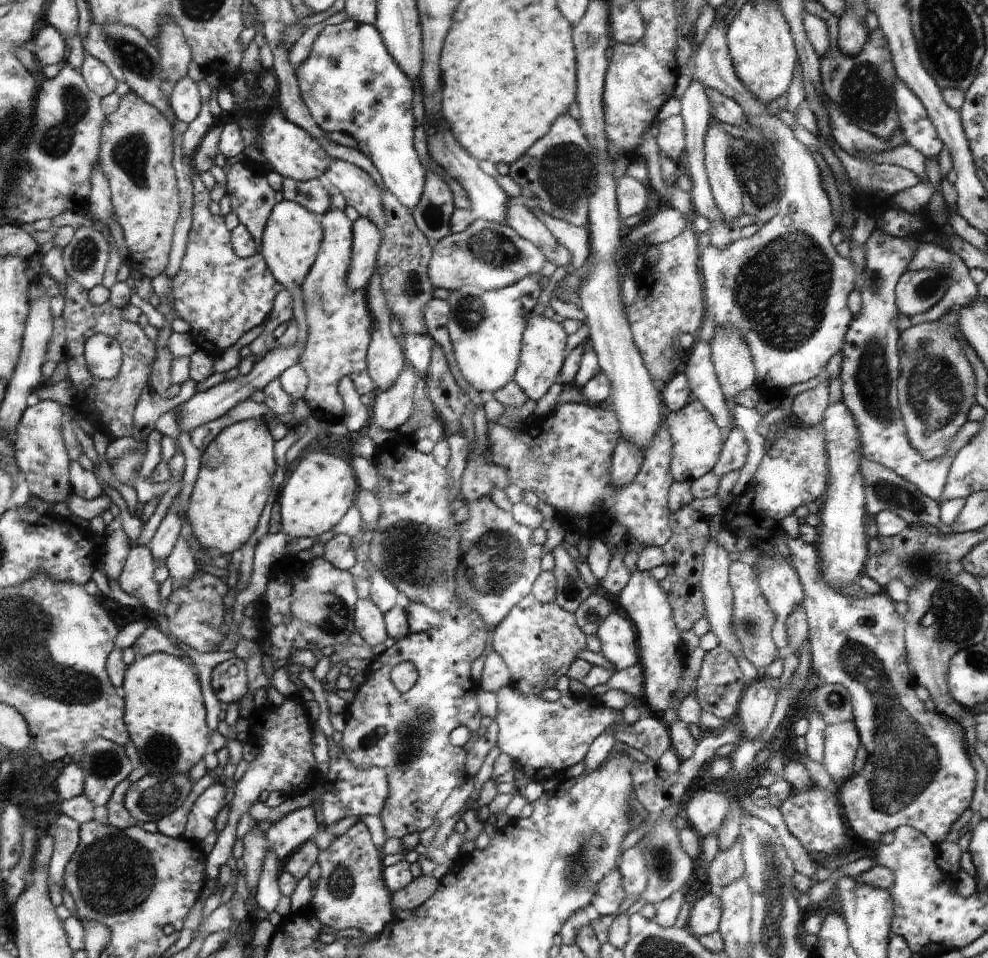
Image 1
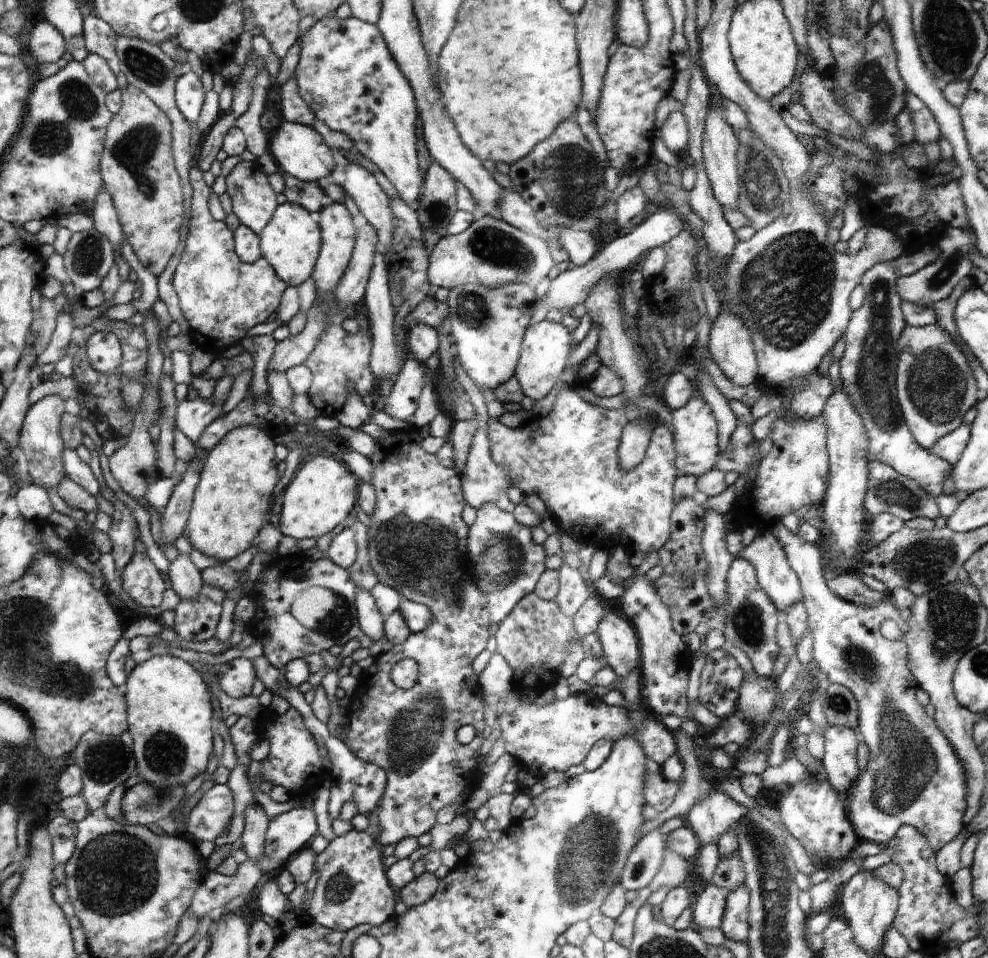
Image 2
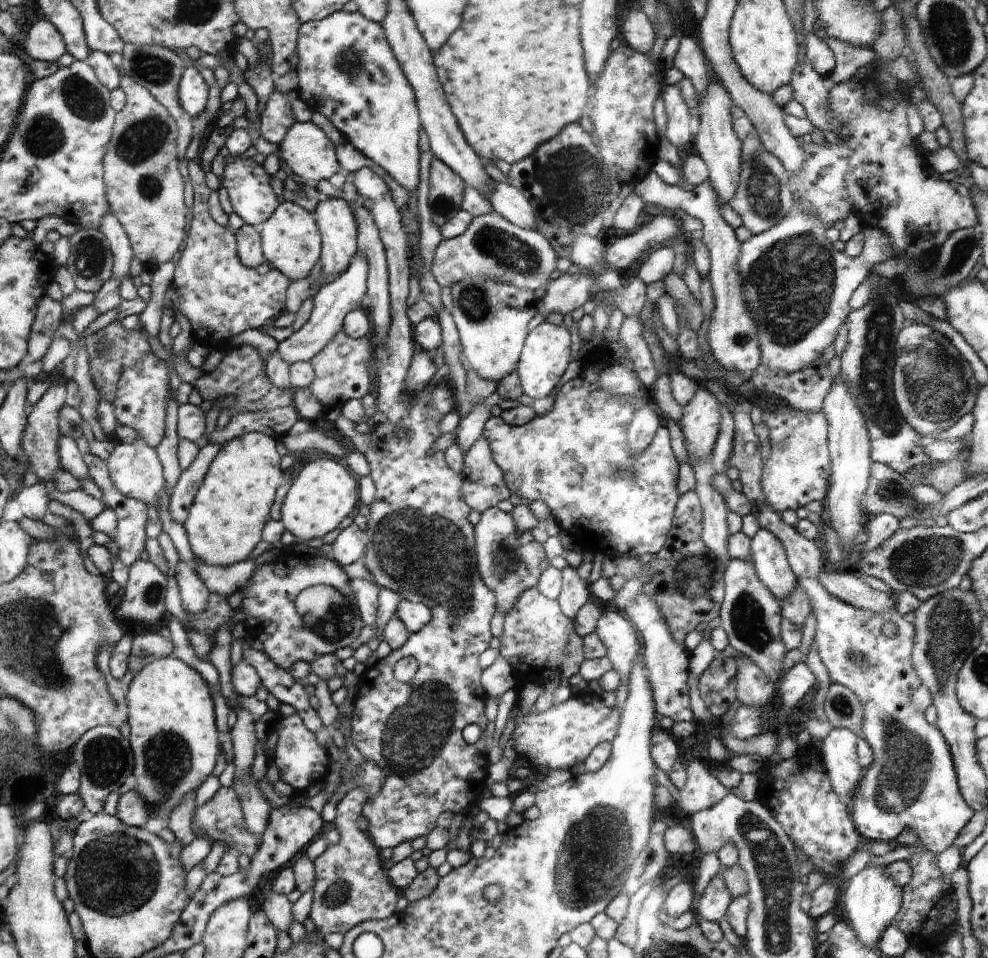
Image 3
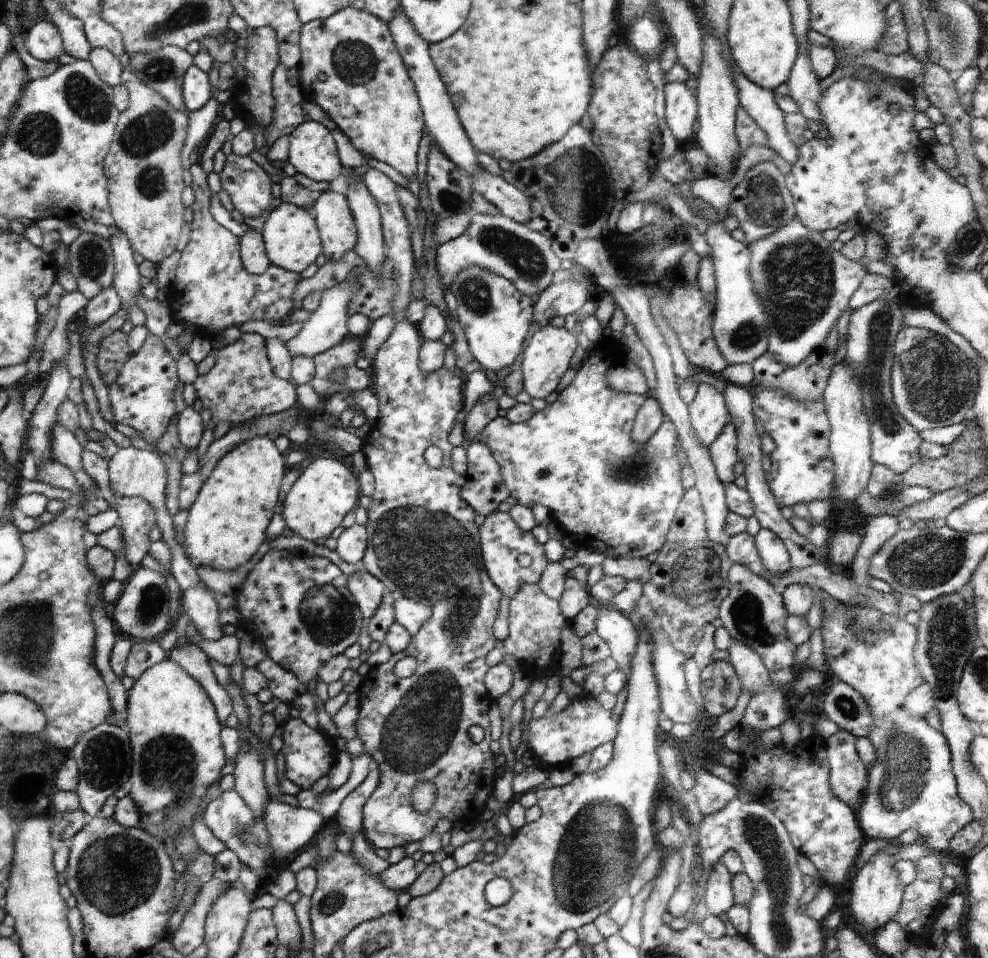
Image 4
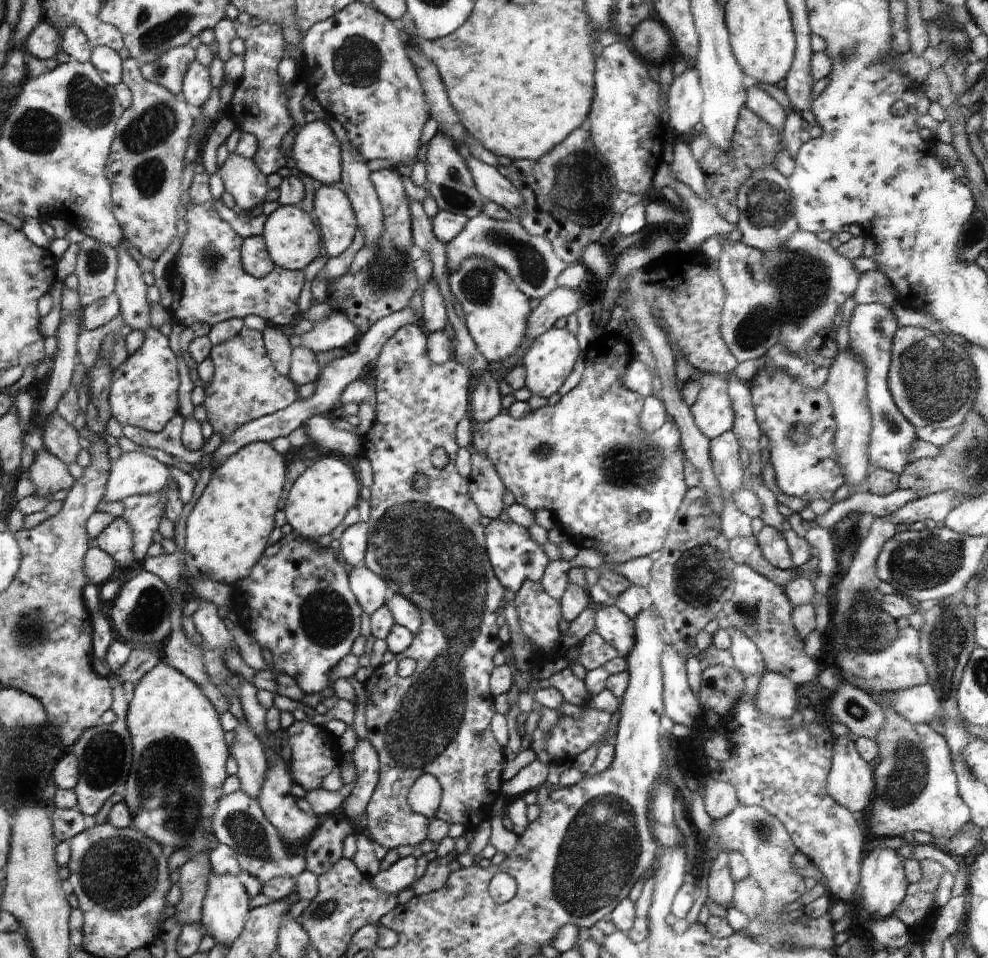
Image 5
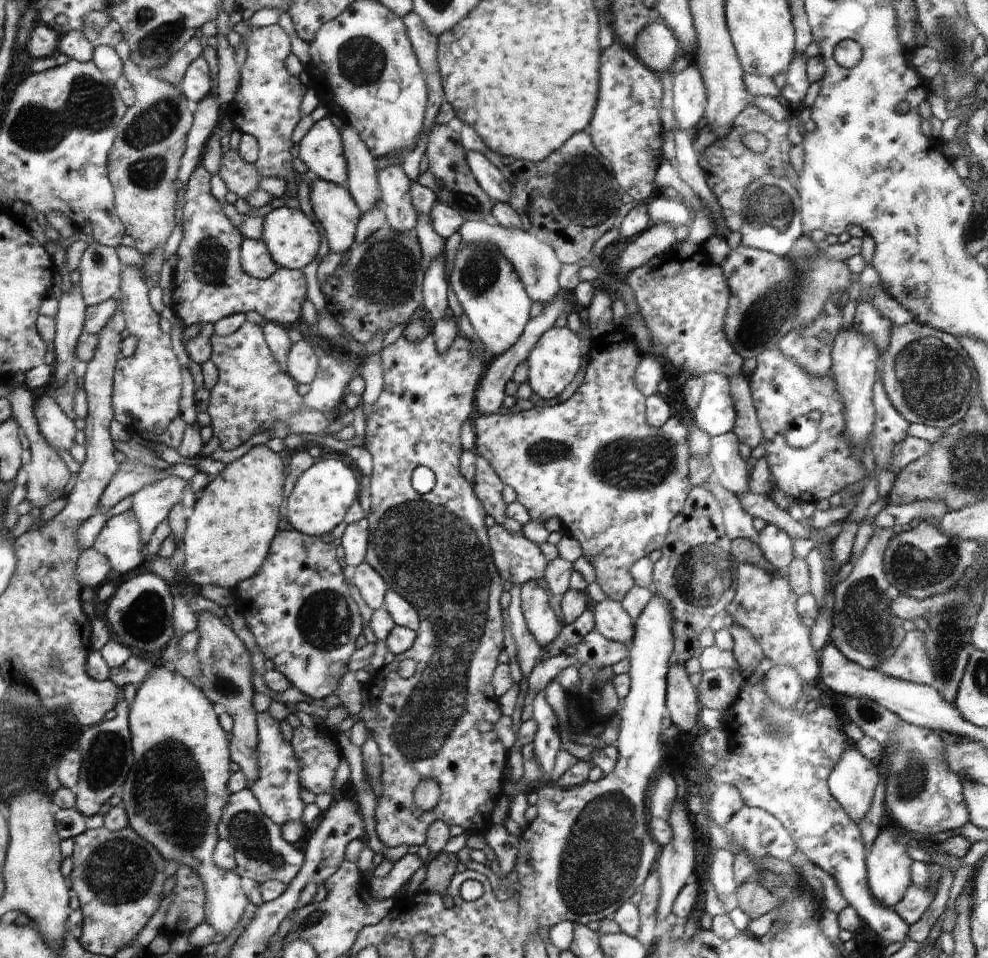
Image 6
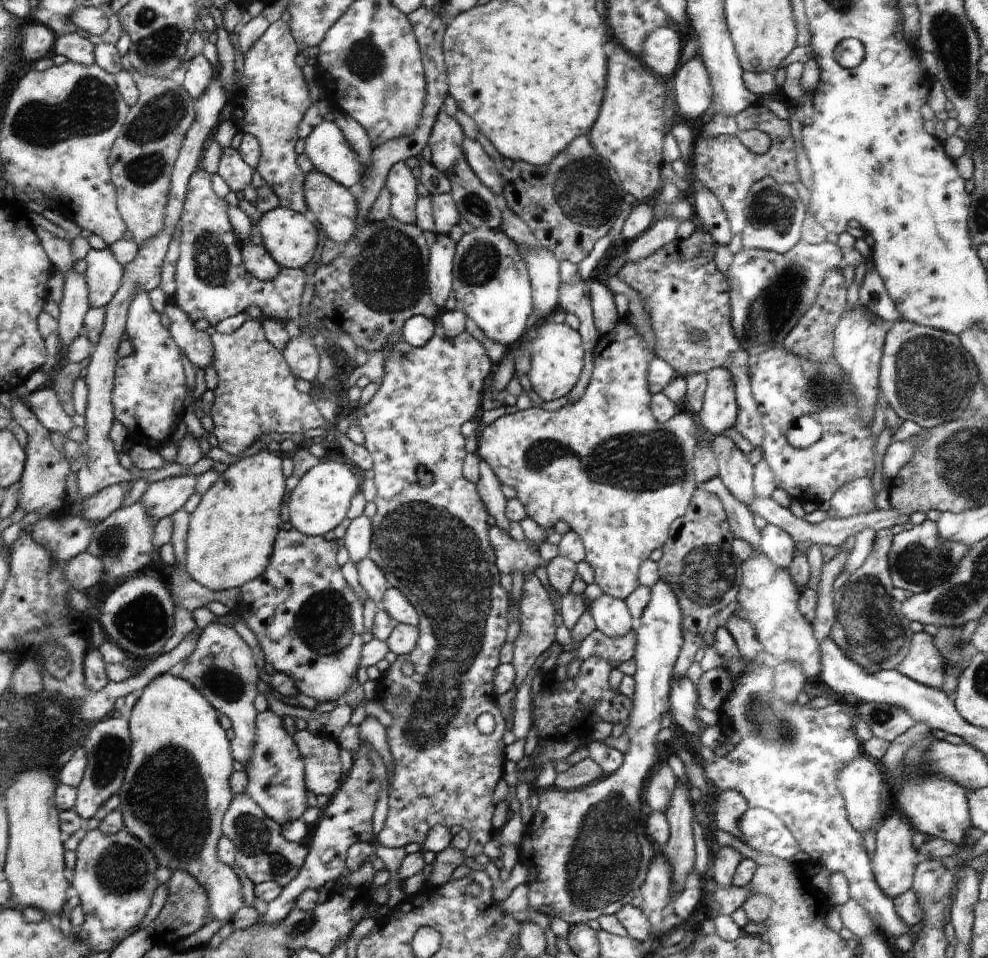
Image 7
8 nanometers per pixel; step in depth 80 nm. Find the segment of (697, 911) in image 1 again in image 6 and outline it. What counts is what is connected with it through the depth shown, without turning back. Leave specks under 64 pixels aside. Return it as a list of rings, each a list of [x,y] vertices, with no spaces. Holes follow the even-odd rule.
[[[718,849],[712,858],[706,879],[712,885],[712,891],[716,892],[718,900],[724,900],[737,891],[733,878],[734,856],[728,849]]]

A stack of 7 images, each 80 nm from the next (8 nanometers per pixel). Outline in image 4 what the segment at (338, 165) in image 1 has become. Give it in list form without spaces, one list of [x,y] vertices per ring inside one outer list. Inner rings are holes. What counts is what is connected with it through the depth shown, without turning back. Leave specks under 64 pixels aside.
[[[377,169],[368,170],[362,180],[380,209],[386,252],[393,260],[393,275],[397,282],[392,331],[371,363],[376,370],[374,390],[380,413],[362,450],[368,470],[376,482],[370,508],[367,510],[367,548],[362,562],[364,568],[396,598],[408,598],[424,604],[432,612],[427,624],[419,633],[411,636],[410,644],[402,652],[392,654],[386,664],[369,670],[357,689],[359,716],[355,722],[356,734],[379,770],[378,787],[368,797],[363,808],[363,835],[374,849],[392,850],[410,842],[421,841],[434,831],[440,818],[448,818],[454,822],[477,821],[479,815],[487,809],[488,798],[493,796],[492,782],[496,776],[498,756],[494,756],[490,750],[490,742],[493,741],[490,740],[488,710],[492,698],[488,698],[490,692],[484,678],[488,673],[486,656],[496,646],[492,624],[498,614],[502,594],[492,583],[491,576],[484,574],[484,564],[480,558],[480,530],[474,524],[474,510],[460,498],[460,490],[466,480],[454,470],[451,460],[454,446],[448,441],[448,434],[456,422],[456,414],[462,411],[464,372],[457,367],[454,370],[442,367],[436,372],[424,374],[420,367],[419,354],[422,352],[424,338],[418,326],[412,324],[406,316],[406,308],[413,300],[410,285],[415,274],[410,241],[412,232],[399,201],[398,185]],[[428,446],[436,446],[442,451],[443,460],[436,470],[424,462],[424,450]],[[408,656],[416,658],[418,668],[409,678],[397,678],[393,674],[394,666],[398,660]],[[474,724],[478,724],[485,733],[480,744],[474,744],[468,738],[468,728]],[[420,782],[432,782],[436,788],[436,802],[426,814],[413,810],[411,805],[412,792]]]

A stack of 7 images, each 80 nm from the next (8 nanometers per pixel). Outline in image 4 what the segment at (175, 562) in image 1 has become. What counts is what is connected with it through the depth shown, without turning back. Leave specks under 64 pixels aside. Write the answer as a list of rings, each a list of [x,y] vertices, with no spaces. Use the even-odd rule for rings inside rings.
[[[203,583],[184,591],[183,607],[204,639],[220,640],[224,636],[218,620],[218,602]]]

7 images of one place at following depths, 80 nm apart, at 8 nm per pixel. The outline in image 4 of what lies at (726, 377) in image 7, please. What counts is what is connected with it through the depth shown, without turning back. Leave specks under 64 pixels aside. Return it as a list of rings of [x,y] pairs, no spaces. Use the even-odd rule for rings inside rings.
[[[699,383],[694,400],[688,405],[690,424],[696,436],[710,446],[731,421],[731,412],[727,408],[726,396],[718,392],[711,384]]]

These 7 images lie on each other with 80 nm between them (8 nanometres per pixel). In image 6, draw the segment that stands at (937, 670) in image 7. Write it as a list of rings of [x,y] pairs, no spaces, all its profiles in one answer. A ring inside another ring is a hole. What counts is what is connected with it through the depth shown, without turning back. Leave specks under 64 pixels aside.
[[[917,629],[908,632],[899,649],[890,658],[884,658],[876,670],[912,684],[932,685],[935,682],[934,664],[924,650],[924,633]]]

